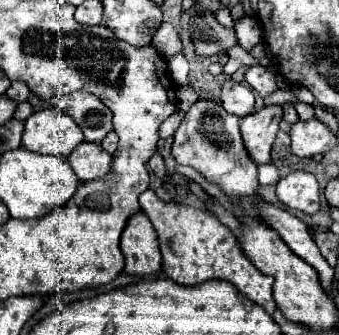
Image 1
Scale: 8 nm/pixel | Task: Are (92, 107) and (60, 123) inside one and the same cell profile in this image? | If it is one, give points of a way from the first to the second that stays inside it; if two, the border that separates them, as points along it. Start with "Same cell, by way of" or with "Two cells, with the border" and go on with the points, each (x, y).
Two cells, with the border (55, 108), (63, 112), (63, 114), (68, 114), (75, 121), (75, 124), (83, 131), (84, 141)

